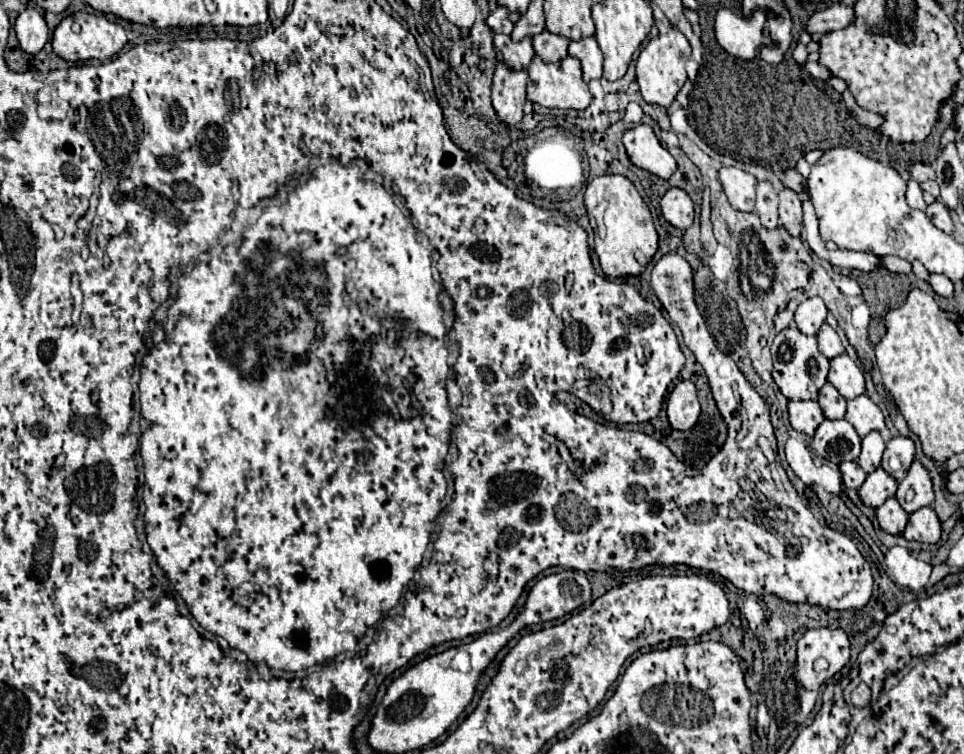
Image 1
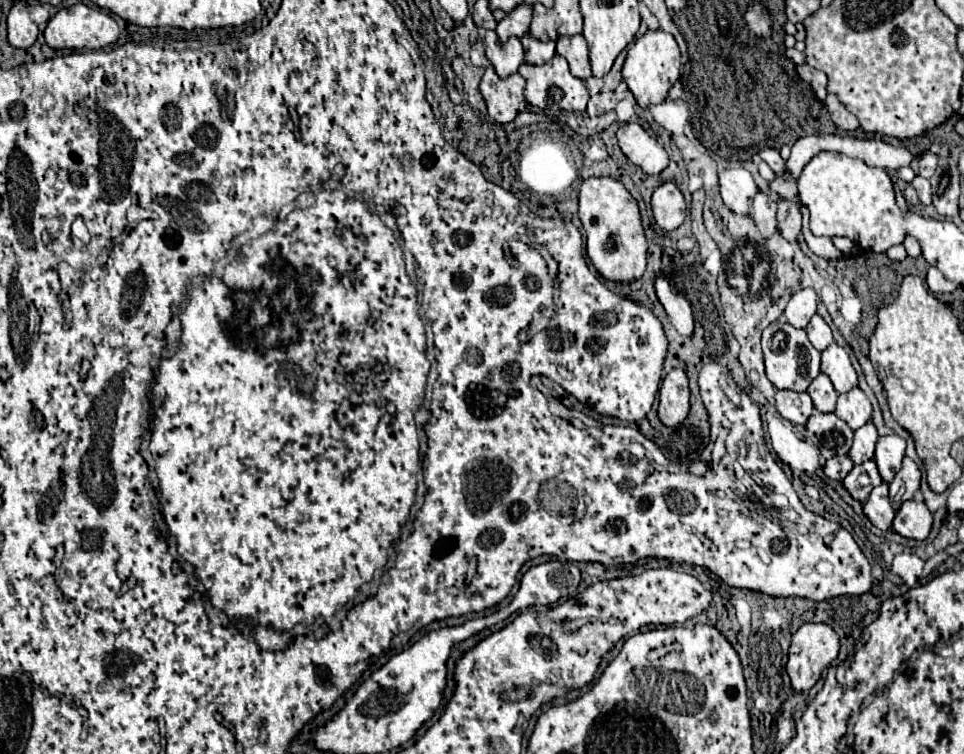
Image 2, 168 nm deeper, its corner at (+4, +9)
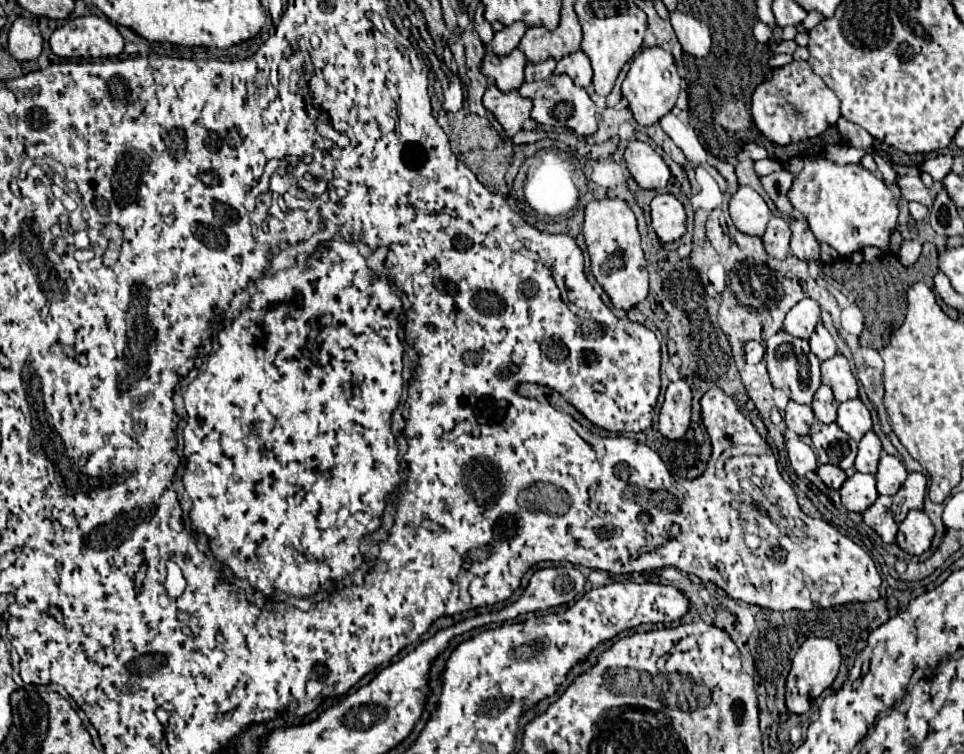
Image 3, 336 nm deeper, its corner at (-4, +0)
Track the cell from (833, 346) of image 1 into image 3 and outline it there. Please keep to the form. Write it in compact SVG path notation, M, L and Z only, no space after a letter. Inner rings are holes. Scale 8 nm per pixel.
M822 323L816 325L816 329L814 329L812 337L810 337L810 349L812 349L812 353L814 353L820 361L826 361L826 359L834 357L836 351L838 351L838 349L836 349L836 343L834 343L834 339L832 339L832 335L828 333L828 329L826 329Z

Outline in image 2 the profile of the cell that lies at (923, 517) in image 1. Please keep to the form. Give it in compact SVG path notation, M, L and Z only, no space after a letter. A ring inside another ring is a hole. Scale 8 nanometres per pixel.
M916 500L904 502L892 524L894 532L914 540L926 540L930 528L932 528L932 514L928 512L924 502L916 502Z

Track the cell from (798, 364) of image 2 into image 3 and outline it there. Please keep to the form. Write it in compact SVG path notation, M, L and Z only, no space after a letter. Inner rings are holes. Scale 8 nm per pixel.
M778 331L766 343L768 343L766 363L768 363L768 375L772 385L776 389L782 389L792 401L810 405L814 393L820 387L820 361L816 355L812 355L808 341L792 337L786 331Z

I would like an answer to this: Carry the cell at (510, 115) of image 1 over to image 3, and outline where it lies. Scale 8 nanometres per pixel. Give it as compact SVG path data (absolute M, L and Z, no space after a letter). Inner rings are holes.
M490 85L484 93L484 107L498 119L506 135L512 137L522 129L522 123L530 117L532 101L520 97L518 91L502 93L496 85Z

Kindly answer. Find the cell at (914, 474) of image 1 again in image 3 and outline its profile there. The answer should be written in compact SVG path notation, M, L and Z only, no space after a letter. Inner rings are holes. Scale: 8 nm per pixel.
M908 473L900 491L892 497L892 513L894 521L900 523L908 511L922 509L926 495L926 477L922 473Z

